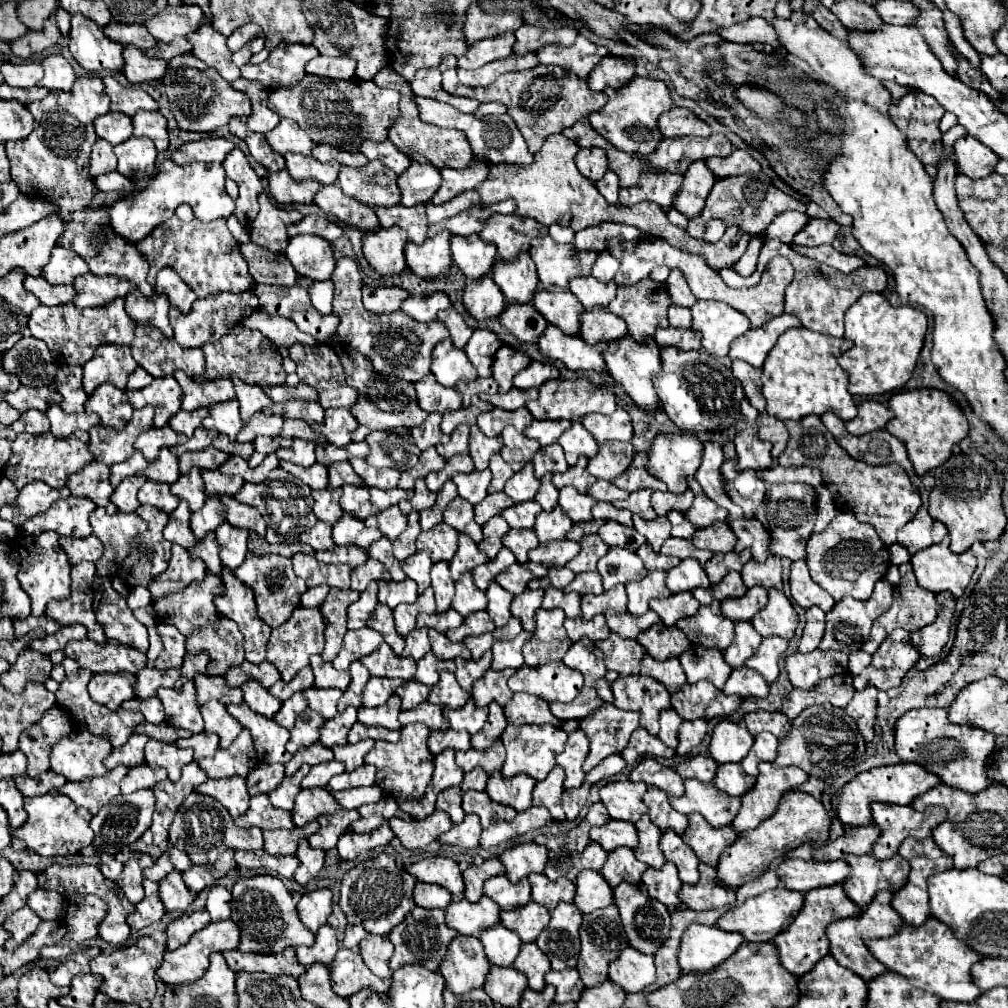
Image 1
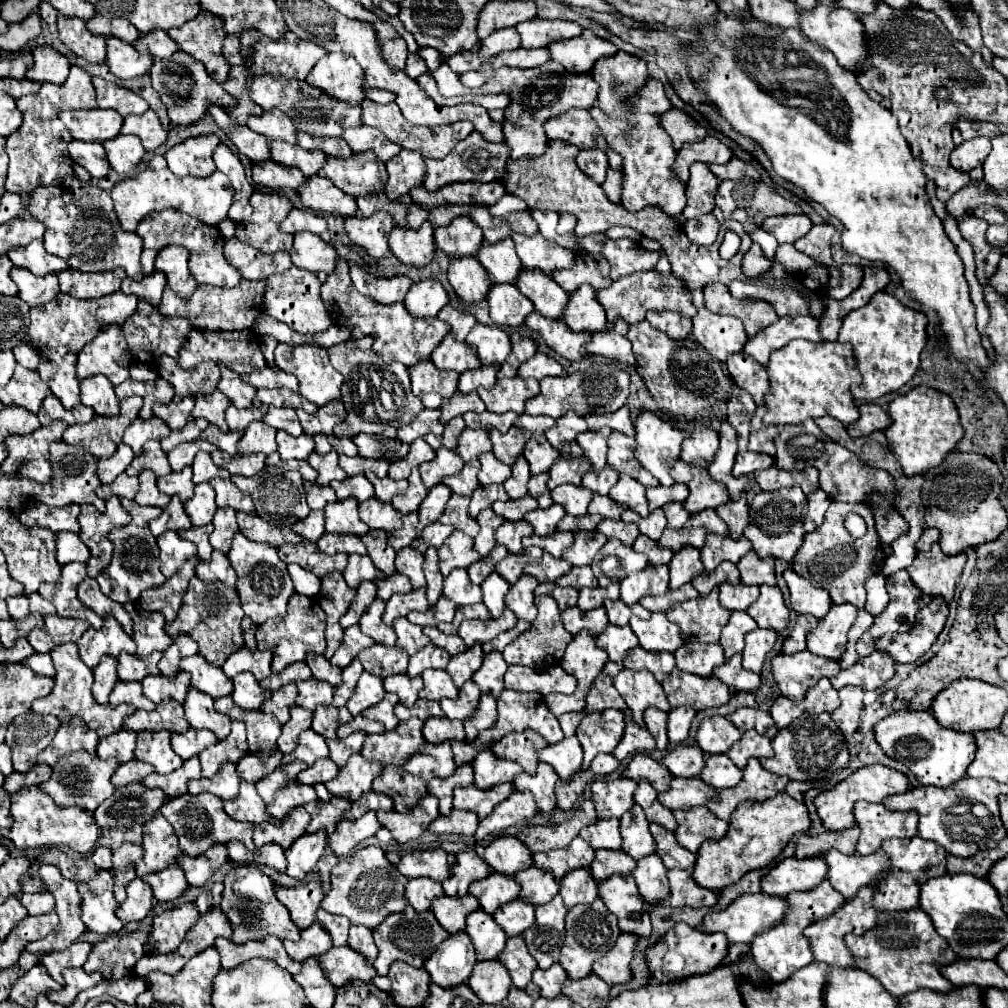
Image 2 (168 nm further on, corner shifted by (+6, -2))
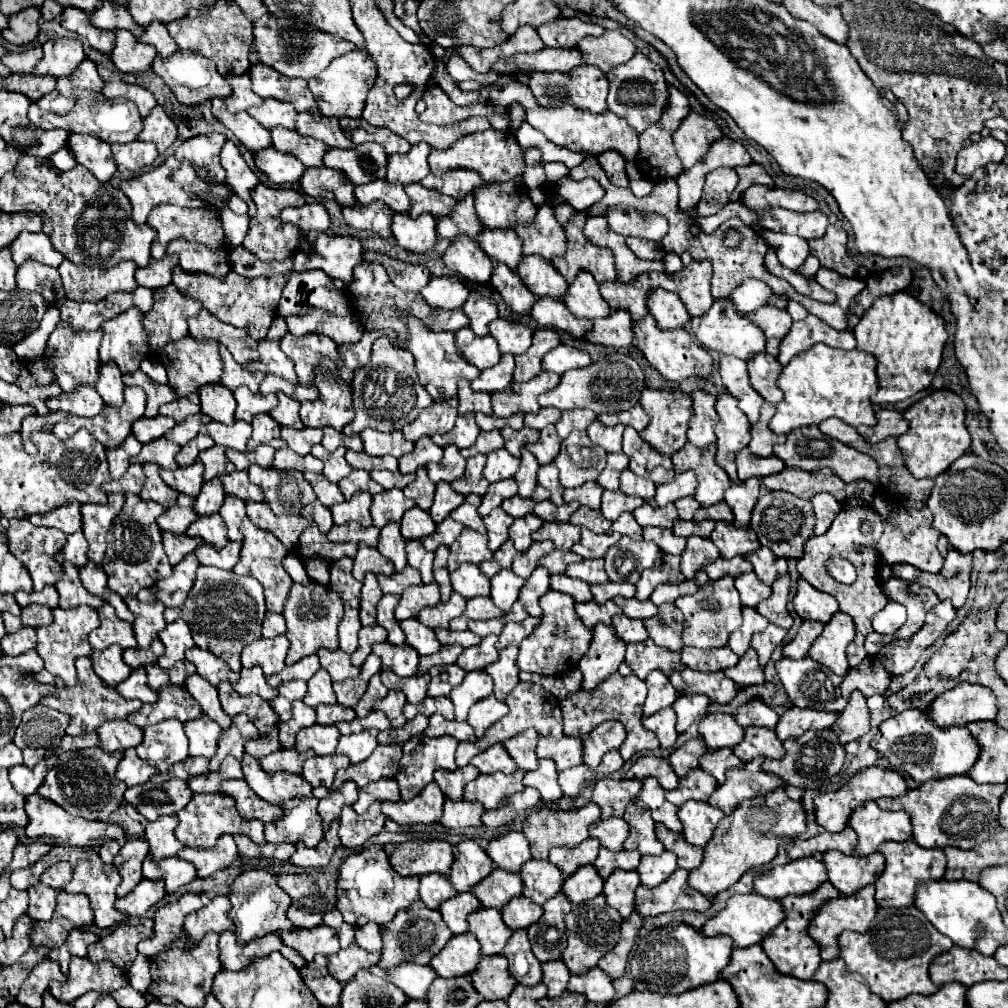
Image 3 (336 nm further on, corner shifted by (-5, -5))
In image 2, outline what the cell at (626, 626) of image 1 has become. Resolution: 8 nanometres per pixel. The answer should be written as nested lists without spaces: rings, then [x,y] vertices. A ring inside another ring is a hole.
[[[619,599],[619,601],[609,601],[609,603],[605,603],[605,609],[607,609],[607,615],[609,615],[609,623],[615,625],[615,627],[627,625],[633,615],[637,615],[637,617],[641,617],[641,619],[649,619],[649,615],[651,615],[651,611],[647,611],[647,609],[641,607],[639,603],[635,603],[635,605],[625,605],[621,599]]]

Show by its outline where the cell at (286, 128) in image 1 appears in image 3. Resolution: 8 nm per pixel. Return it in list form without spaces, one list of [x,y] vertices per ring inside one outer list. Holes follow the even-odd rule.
[[[268,98],[264,100],[264,106],[252,106],[248,114],[254,116],[266,130],[272,130],[274,126],[284,126],[294,130],[296,110],[292,110],[288,102],[276,102],[274,98]]]

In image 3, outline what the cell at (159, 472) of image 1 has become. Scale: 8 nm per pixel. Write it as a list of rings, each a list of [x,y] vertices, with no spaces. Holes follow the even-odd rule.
[[[158,438],[156,442],[148,442],[148,446],[142,446],[142,452],[132,458],[132,464],[138,462],[138,464],[146,464],[146,462],[154,462],[166,470],[176,470],[178,464],[174,460],[176,456],[176,444],[174,442],[168,442],[166,438]]]

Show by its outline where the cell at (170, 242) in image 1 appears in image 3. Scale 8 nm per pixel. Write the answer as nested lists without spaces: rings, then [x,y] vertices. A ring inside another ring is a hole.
[[[160,204],[156,206],[150,216],[148,224],[158,232],[158,236],[152,242],[152,258],[162,258],[166,252],[166,246],[176,240],[176,238],[186,238],[186,240],[196,240],[212,250],[220,250],[224,242],[224,230],[220,226],[220,214],[214,208],[180,208],[174,204]]]

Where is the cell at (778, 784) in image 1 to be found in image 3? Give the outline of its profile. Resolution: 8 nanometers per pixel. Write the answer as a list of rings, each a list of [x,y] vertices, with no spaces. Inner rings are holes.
[[[754,758],[750,762],[746,762],[742,768],[736,770],[728,770],[726,774],[726,782],[720,784],[714,794],[710,796],[710,804],[720,808],[724,814],[732,814],[734,808],[752,796],[760,796],[760,794],[768,794],[782,784],[780,778],[766,774],[762,770],[762,762],[764,758]]]

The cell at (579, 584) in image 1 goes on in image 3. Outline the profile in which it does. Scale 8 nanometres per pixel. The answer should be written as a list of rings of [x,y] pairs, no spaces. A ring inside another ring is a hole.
[[[602,558],[582,560],[582,562],[578,562],[578,564],[572,564],[572,566],[568,566],[566,574],[572,576],[572,578],[580,578],[580,580],[584,580],[584,582],[588,582],[588,584],[608,582],[608,576],[606,576],[604,560],[602,560]]]

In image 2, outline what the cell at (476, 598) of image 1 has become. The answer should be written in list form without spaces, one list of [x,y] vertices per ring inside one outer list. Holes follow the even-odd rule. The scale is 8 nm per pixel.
[[[453,569],[443,583],[443,595],[457,607],[481,603],[481,587],[473,585],[467,577],[467,569]]]

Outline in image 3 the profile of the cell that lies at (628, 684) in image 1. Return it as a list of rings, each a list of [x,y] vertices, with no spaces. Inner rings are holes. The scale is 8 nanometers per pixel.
[[[652,672],[646,678],[646,686],[648,686],[648,698],[646,698],[646,704],[644,704],[644,716],[672,706],[676,696],[678,696],[674,686],[670,684],[670,680],[660,672]]]

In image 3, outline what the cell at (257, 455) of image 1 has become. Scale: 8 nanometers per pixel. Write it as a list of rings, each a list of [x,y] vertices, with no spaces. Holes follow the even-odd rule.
[[[258,414],[250,424],[254,430],[248,440],[248,450],[256,450],[256,446],[260,444],[284,448],[284,440],[280,438],[280,426],[270,418],[270,414]]]

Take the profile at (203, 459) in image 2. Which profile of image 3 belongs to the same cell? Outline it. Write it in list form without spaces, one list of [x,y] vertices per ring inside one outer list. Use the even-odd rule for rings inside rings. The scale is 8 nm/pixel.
[[[212,446],[200,452],[200,460],[204,464],[204,480],[212,480],[214,476],[234,472],[234,466],[224,452],[226,452],[224,446]]]

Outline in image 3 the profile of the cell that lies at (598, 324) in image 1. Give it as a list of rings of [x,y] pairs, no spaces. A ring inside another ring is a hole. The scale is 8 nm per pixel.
[[[580,272],[576,282],[568,284],[568,294],[564,296],[564,304],[576,318],[604,318],[610,314],[608,304],[600,296],[598,282],[588,272]]]

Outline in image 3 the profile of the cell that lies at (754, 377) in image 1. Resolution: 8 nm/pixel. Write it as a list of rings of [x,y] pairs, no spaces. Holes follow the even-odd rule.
[[[756,354],[748,360],[748,374],[754,390],[770,404],[778,404],[782,400],[782,392],[776,386],[782,366],[776,362],[774,356]]]

